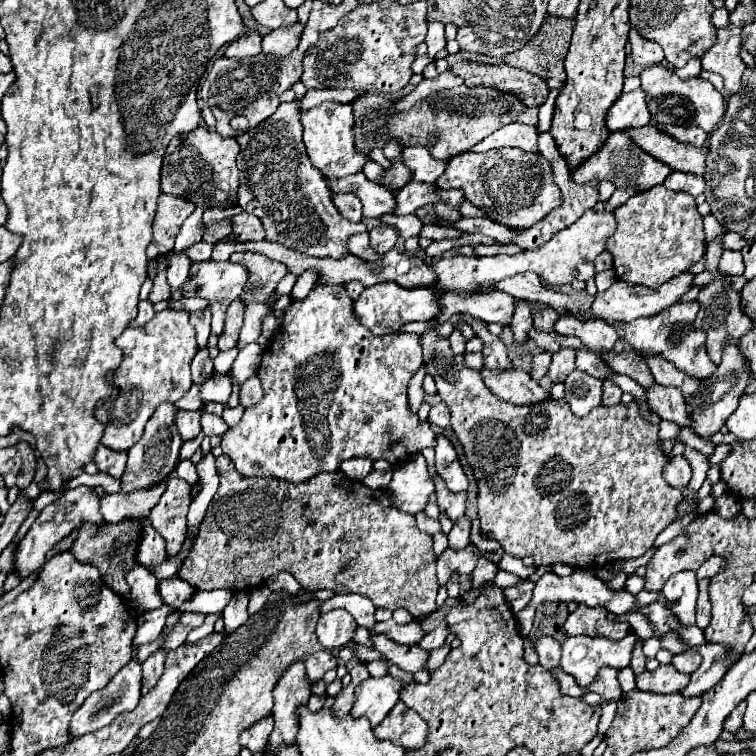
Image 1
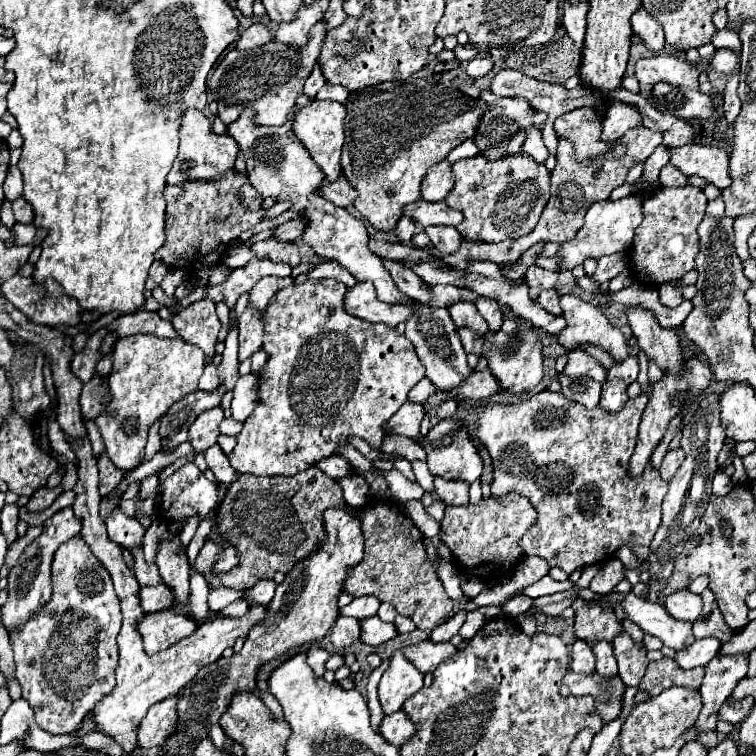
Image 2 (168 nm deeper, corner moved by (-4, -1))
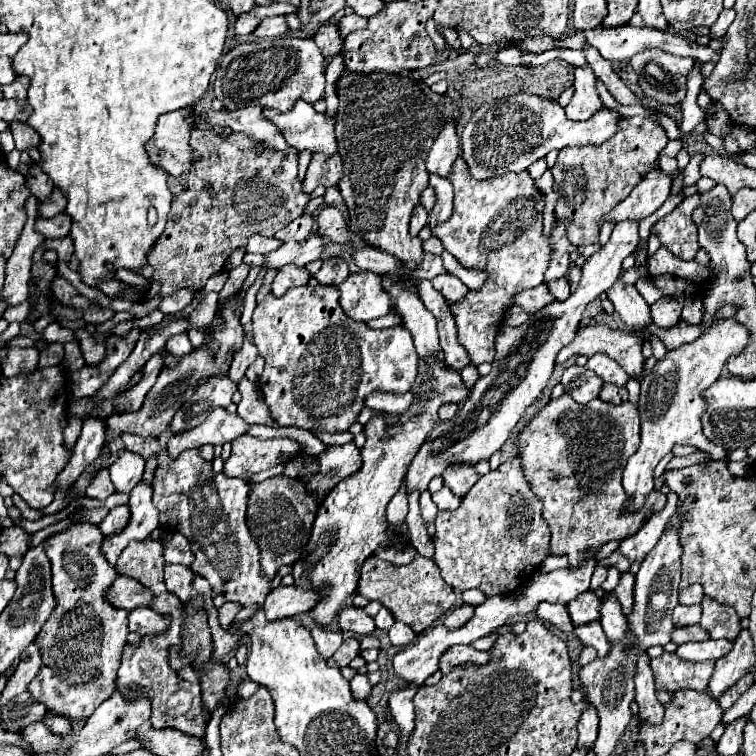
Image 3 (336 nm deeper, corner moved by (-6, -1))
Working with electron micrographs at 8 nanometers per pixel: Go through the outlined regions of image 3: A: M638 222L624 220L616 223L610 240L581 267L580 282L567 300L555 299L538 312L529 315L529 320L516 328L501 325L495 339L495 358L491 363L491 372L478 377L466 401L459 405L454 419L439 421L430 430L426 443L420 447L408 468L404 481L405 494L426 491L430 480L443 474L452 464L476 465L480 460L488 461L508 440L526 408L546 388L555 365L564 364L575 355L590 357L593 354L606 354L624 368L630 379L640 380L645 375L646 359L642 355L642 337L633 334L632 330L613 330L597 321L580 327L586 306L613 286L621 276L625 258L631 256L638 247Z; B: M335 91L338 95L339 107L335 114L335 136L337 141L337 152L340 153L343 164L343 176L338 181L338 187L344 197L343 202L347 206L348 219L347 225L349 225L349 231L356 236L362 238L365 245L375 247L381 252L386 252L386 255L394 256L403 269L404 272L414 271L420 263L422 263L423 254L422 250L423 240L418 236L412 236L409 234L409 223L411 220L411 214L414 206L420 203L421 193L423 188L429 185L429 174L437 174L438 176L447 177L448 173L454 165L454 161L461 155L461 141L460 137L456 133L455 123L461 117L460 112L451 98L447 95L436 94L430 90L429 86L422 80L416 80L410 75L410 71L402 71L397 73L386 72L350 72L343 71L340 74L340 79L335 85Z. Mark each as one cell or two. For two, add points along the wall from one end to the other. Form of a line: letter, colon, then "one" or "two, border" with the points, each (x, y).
A: two, border (579, 326), (573, 339), (555, 356), (555, 364)
B: two, border (455, 122), (449, 119), (433, 139), (424, 160), (425, 168), (429, 173)

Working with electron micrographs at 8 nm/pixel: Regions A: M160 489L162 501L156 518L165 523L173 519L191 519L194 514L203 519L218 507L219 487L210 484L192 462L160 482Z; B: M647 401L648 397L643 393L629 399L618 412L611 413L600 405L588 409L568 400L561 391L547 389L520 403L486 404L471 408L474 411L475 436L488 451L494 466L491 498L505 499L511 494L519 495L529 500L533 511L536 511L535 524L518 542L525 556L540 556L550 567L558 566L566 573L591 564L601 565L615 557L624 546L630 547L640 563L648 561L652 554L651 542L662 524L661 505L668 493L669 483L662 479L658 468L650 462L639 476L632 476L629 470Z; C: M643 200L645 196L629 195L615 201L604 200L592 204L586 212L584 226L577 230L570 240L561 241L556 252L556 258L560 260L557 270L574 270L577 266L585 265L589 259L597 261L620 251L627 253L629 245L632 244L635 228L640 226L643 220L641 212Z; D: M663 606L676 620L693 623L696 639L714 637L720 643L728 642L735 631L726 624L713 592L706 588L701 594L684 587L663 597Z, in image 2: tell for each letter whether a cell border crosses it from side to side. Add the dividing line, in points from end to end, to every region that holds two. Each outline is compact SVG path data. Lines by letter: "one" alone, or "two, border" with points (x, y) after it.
A: one
B: one
C: one
D: two, border (701, 595), (701, 611), (692, 622)

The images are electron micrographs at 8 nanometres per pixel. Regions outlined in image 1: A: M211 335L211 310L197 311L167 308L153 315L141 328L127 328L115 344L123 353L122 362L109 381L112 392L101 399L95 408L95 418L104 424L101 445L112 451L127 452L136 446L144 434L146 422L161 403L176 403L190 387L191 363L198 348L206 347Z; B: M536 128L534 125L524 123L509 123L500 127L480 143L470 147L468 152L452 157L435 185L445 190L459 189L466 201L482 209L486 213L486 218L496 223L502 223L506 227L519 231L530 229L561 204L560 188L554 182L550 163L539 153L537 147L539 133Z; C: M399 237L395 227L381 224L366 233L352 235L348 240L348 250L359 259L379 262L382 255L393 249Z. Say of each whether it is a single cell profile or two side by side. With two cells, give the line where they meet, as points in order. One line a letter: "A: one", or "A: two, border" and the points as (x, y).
A: two, border (189, 312), (190, 323), (195, 332), (196, 344), (199, 347)
B: two, border (468, 152), (481, 152), (503, 146), (516, 146), (530, 152), (538, 152)
C: two, border (369, 232), (369, 244), (381, 255)

